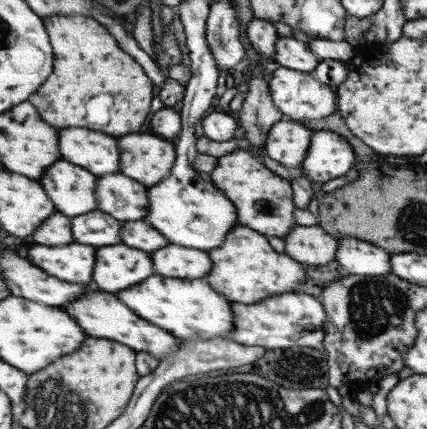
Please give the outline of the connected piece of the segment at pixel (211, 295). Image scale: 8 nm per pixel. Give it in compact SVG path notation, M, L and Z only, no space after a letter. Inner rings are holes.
M154 274L130 289L118 291L116 296L138 316L182 339L230 337L235 329L232 302L214 290L207 279L166 278Z

